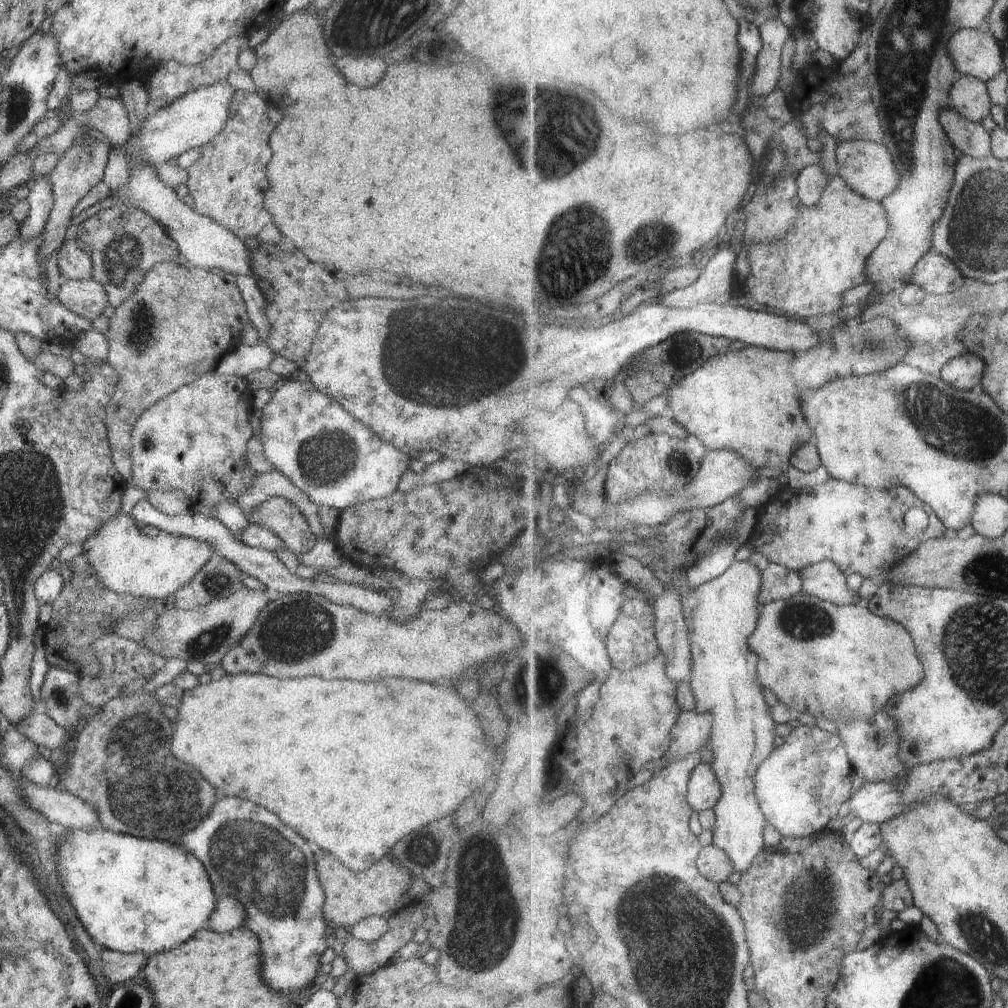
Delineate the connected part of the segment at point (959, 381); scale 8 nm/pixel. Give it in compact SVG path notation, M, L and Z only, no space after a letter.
M966 354L946 370L946 380L950 380L954 386L960 386L962 390L976 388L982 378L985 378L987 366L986 361L977 354Z

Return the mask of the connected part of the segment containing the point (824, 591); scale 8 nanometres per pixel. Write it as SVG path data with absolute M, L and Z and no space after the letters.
M832 561L819 562L802 572L805 592L825 601L840 604L856 604L860 596L850 590L848 575Z

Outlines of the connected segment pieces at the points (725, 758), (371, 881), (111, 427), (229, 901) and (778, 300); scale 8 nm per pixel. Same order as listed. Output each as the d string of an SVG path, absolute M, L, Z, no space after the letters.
M748 559L734 563L720 578L682 592L693 646L692 692L697 701L696 710L700 714L714 714L710 749L715 756L714 770L724 787L722 801L715 808L718 824L714 844L732 858L737 878L750 870L756 857L767 848L764 830L770 823L760 806L756 776L762 764L774 754L774 730L778 722L772 718L762 685L758 684L760 656L752 650L750 642L760 622L763 584L762 570Z
M326 850L314 852L316 874L324 890L324 916L338 926L350 928L368 915L384 915L395 912L405 901L406 890L410 886L412 874L391 855L384 856L362 872L351 871L332 853Z
M168 261L148 270L136 292L115 308L105 338L109 344L108 363L118 374L118 384L106 408L106 428L114 466L125 481L132 480L132 431L141 413L180 386L194 382L194 378L214 372L221 358L240 346L242 330L248 322L246 305L233 274L219 276L194 265L185 267Z
M217 895L216 908L208 920L208 928L214 932L227 933L234 928L240 928L246 914L246 907L236 898L226 895Z
M840 176L831 178L820 204L802 208L792 234L786 234L780 242L750 248L752 280L748 282L748 294L752 294L756 310L772 310L772 314L784 314L784 318L816 318L837 313L845 305L844 294L869 281L868 258L889 232L888 212L882 202L861 195Z

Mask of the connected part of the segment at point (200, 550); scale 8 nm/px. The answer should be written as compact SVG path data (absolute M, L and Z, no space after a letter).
M121 511L110 522L100 526L81 545L83 548L82 553L88 558L94 572L96 572L96 578L115 593L145 598L151 601L160 598L162 601L169 602L172 595L189 583L210 558L216 554L206 542L164 532L156 537L146 537L141 533L140 528L141 526L132 517Z

